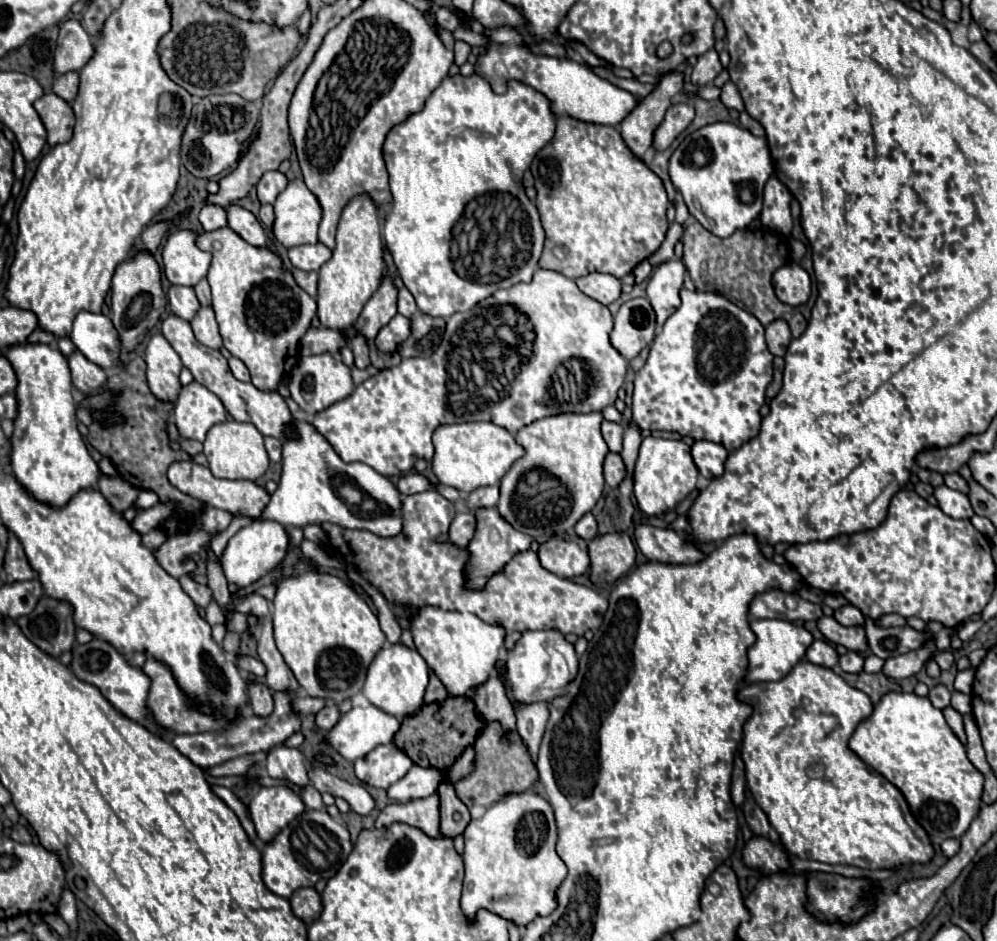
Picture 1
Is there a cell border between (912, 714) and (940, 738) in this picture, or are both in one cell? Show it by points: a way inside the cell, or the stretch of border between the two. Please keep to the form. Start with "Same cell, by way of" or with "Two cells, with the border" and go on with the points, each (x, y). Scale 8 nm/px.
Same cell, by way of (925, 724)

